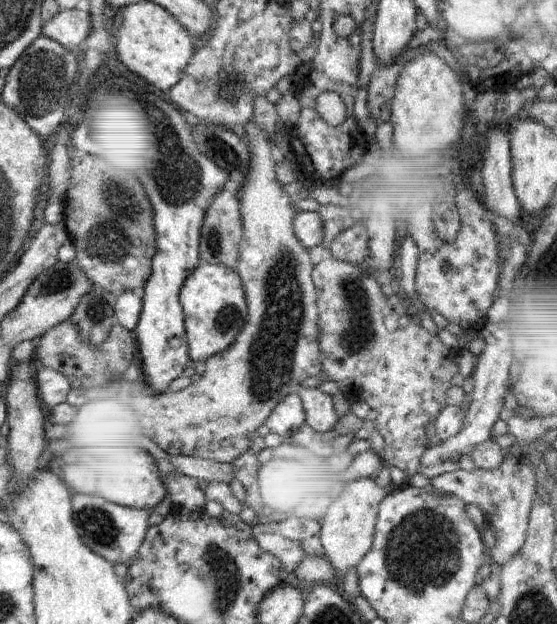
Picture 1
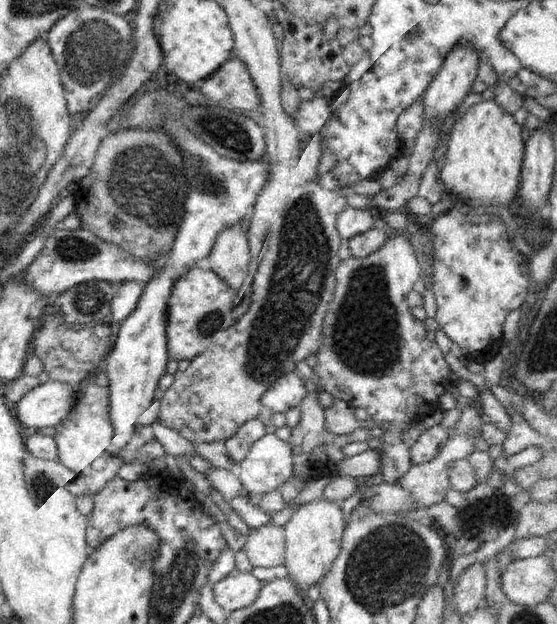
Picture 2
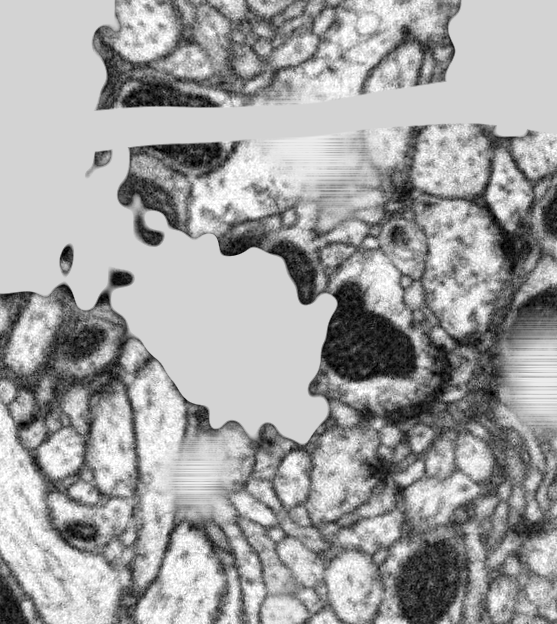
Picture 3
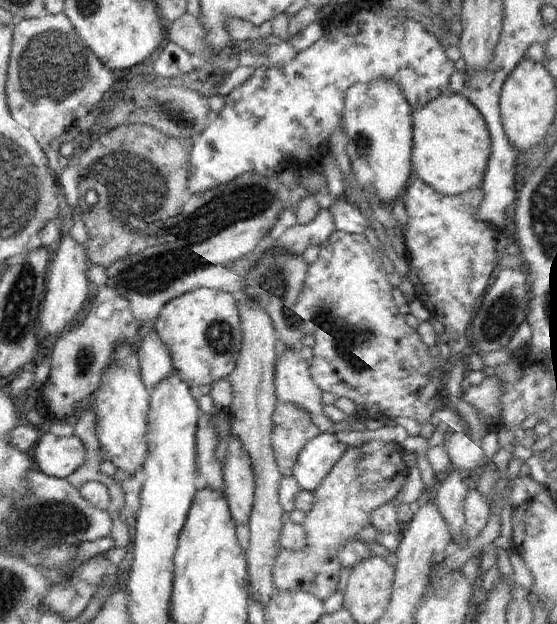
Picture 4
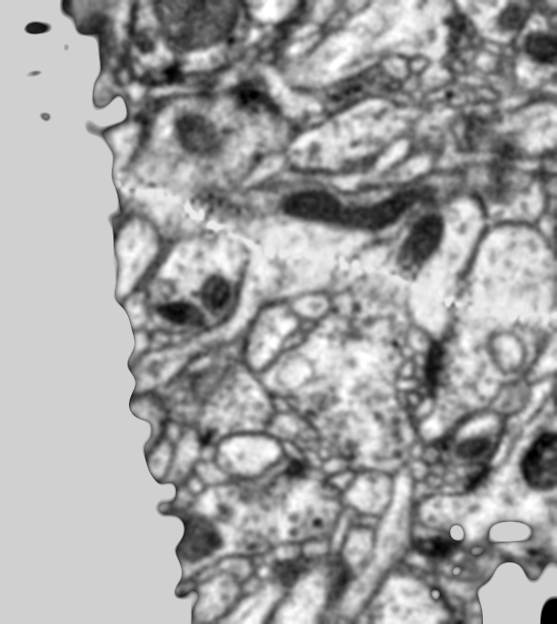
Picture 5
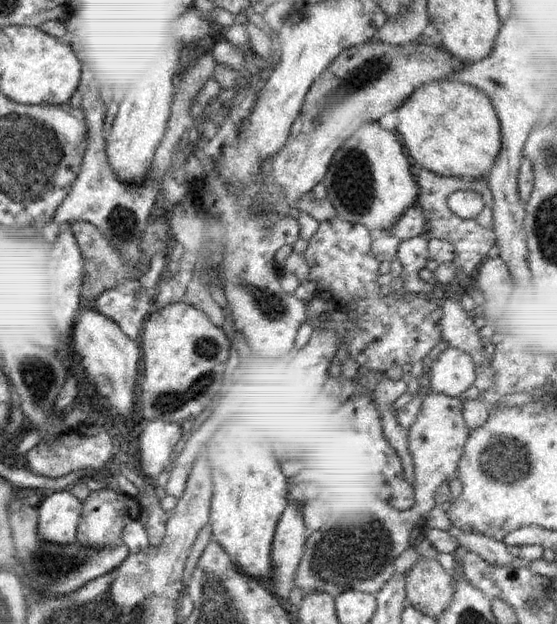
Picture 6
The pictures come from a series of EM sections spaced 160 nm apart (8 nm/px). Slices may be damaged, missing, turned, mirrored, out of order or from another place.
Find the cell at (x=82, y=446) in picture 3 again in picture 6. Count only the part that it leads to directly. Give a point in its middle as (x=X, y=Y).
(x=59, y=512)

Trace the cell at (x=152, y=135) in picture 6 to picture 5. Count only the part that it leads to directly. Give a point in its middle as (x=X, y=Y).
(x=406, y=24)

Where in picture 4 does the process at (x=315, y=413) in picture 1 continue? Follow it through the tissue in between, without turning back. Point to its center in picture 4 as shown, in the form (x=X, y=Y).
(x=369, y=476)

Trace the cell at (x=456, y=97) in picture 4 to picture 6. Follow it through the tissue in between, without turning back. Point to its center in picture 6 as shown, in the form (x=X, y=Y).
(x=448, y=127)

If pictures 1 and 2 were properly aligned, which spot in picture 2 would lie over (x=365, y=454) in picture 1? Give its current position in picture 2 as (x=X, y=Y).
(x=345, y=456)

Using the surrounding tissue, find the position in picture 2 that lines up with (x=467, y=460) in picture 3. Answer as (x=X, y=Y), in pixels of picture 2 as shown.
(x=446, y=470)

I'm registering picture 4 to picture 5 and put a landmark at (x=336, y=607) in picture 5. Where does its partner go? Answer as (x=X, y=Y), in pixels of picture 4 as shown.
(x=476, y=551)

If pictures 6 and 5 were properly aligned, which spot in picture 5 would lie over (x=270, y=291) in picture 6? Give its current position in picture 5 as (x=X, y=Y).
(x=295, y=293)

